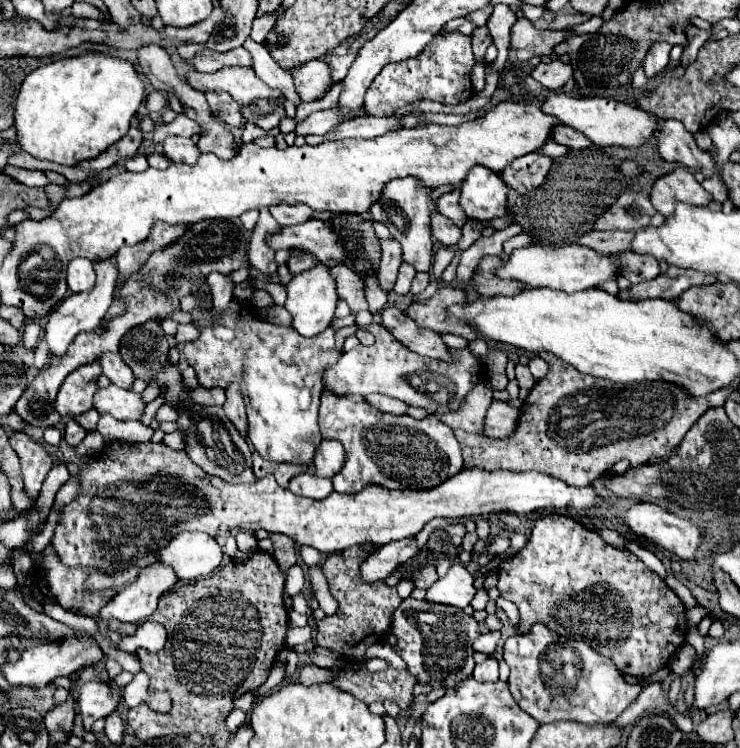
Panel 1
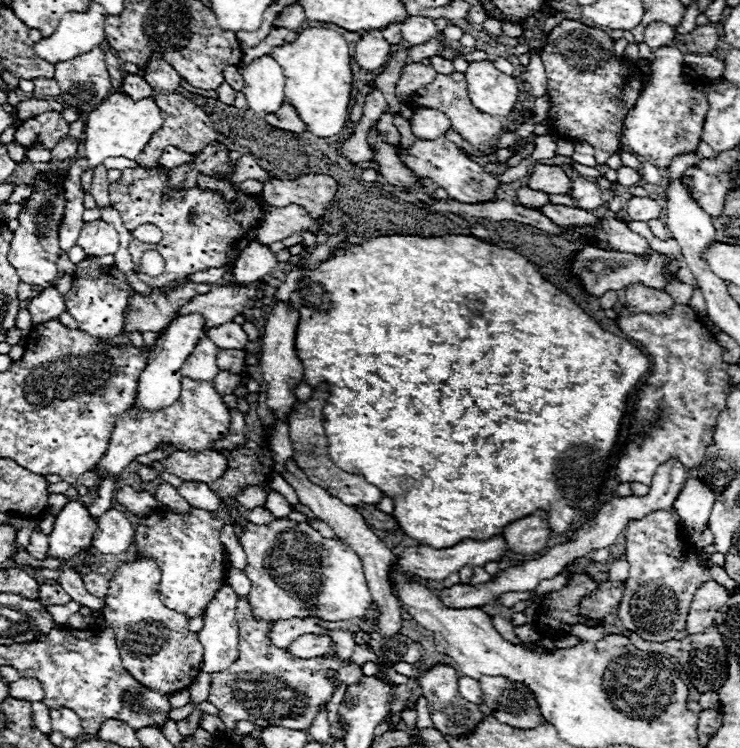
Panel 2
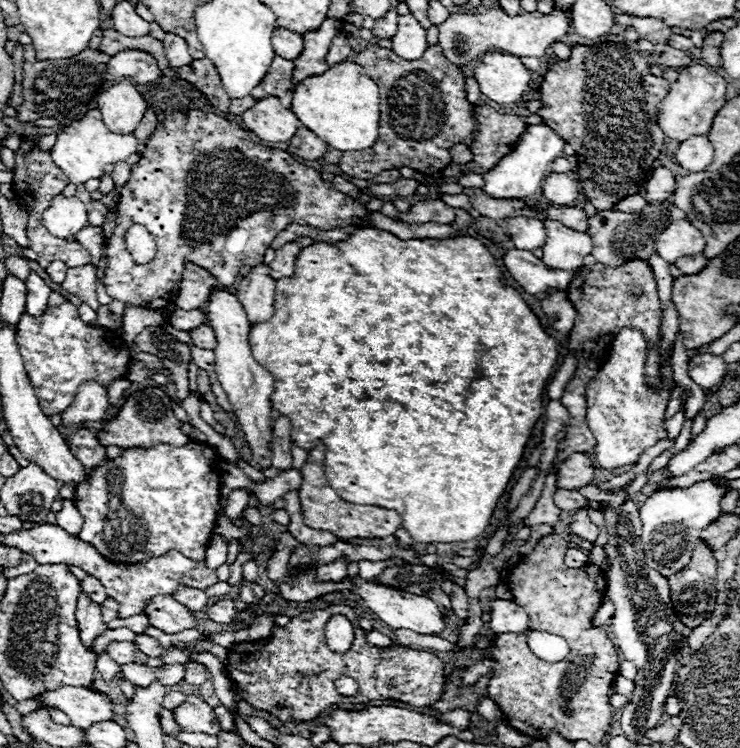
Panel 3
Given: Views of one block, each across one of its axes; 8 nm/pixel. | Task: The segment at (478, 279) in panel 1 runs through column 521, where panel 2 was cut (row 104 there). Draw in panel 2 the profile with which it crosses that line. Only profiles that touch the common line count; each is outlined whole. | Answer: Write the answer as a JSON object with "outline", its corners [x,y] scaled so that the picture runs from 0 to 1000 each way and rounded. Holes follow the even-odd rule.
{"outline":[[[381,139],[381,144],[370,152],[359,152],[357,160],[370,168],[370,171],[381,171],[381,174],[389,174],[389,176],[411,176],[414,174],[414,166],[405,160],[403,150],[397,147],[395,139]]]}

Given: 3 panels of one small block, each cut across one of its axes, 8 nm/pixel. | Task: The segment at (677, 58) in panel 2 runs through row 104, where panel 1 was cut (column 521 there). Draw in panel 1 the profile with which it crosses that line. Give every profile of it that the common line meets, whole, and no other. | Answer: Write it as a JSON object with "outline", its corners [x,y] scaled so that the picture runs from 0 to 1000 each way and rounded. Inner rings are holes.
{"outline":[[[730,832],[714,848],[689,850],[681,858],[681,882],[689,890],[686,917],[697,941],[732,968],[749,963],[778,963],[786,968],[830,965],[870,917],[897,909],[908,898],[900,890],[866,913],[849,914],[827,882],[811,877],[786,856],[754,850]]]}

